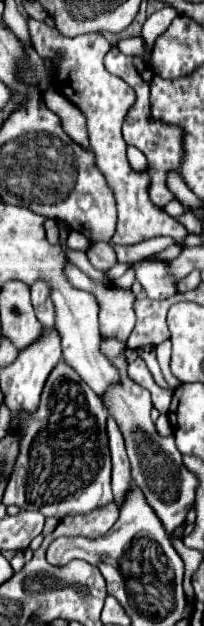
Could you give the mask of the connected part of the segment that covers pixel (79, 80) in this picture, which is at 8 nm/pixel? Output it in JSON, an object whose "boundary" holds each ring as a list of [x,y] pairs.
{"boundary":[[[29,19],[27,23],[29,23],[33,47],[41,57],[53,57],[59,51],[63,53],[59,71],[55,75],[57,79],[63,79],[61,83],[63,95],[85,113],[87,129],[89,129],[89,143],[97,155],[97,167],[105,175],[117,199],[117,229],[115,229],[111,243],[135,245],[135,243],[141,243],[145,239],[159,237],[159,235],[169,235],[169,237],[175,237],[177,241],[183,241],[183,237],[187,235],[185,225],[151,203],[149,171],[143,171],[143,173],[133,171],[127,161],[127,155],[125,155],[127,145],[121,137],[121,125],[125,123],[125,113],[131,109],[135,101],[135,93],[123,79],[111,75],[105,69],[103,57],[111,49],[109,41],[101,33],[77,35],[69,39],[61,35],[57,29],[47,27],[43,21]]]}

